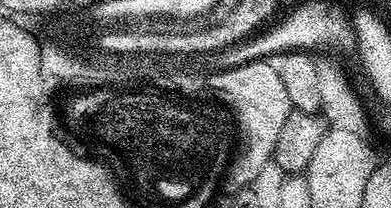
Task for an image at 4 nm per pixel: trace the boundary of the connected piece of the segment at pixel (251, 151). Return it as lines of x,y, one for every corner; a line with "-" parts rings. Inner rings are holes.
247,61
241,65
230,65
230,70
216,73
215,84
229,102
233,102
233,110
237,110
237,118
241,118
241,130
245,130
247,148
242,149
244,157
236,165
235,180
248,181
261,169
265,158
275,152
275,144
279,140
279,132
283,132
283,124
287,124
287,116
291,113
287,91
283,89
283,80
279,80
279,72
272,61

